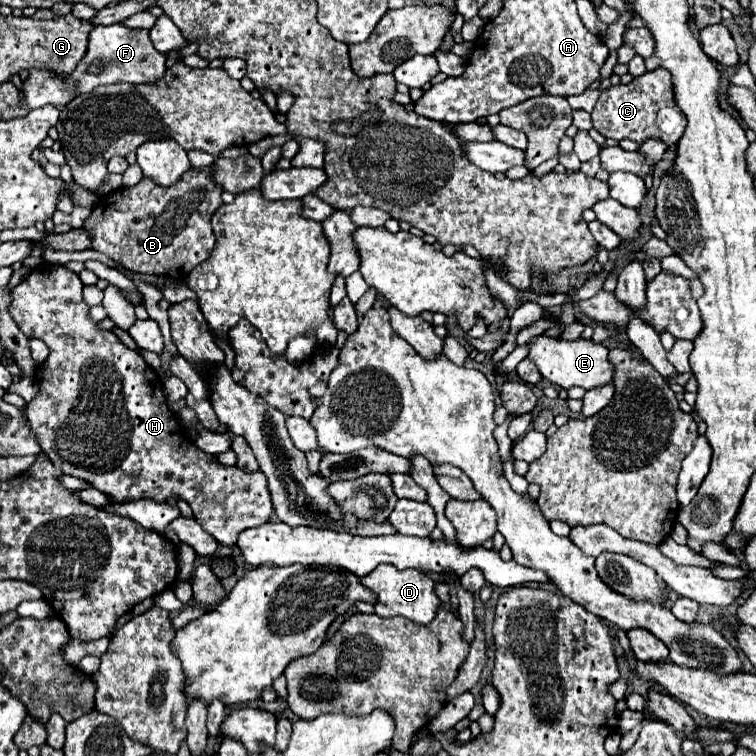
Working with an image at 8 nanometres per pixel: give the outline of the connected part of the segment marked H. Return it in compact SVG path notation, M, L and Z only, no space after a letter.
M41 264L39 270L31 270L29 276L13 288L9 312L21 332L29 338L43 340L51 350L45 366L37 370L39 394L27 404L25 414L43 452L55 466L63 468L69 476L87 480L93 488L105 492L115 502L133 502L141 498L167 502L169 496L183 498L193 508L195 520L223 546L235 546L239 532L269 522L273 516L273 504L269 500L265 474L255 472L249 476L237 466L225 468L215 460L215 456L201 452L181 434L183 428L165 404L167 400L161 390L161 378L155 370L145 364L139 352L127 348L113 332L105 330L105 334L99 334L99 326L87 318L89 306L83 300L83 284L75 272L55 264Z

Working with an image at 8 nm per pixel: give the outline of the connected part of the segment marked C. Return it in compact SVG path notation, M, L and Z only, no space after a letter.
M665 68L645 72L643 76L633 78L633 82L627 86L617 84L617 86L605 88L591 112L591 118L593 118L595 130L601 132L605 138L613 138L613 140L627 138L627 140L635 140L637 144L643 144L649 138L657 138L673 146L683 134L687 124L685 114L675 104L671 72Z

